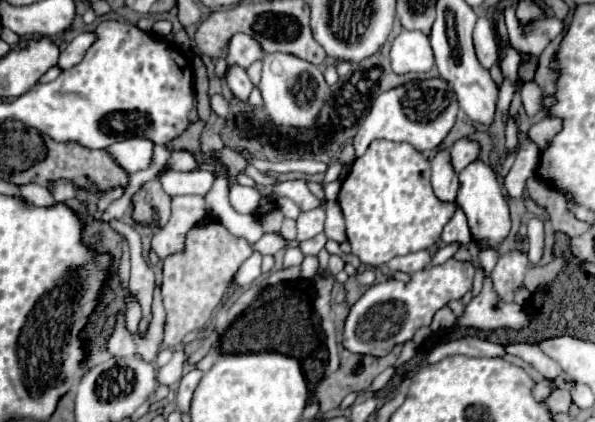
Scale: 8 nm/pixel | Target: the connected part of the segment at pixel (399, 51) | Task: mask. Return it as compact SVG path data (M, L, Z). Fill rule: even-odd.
M403 30L391 46L391 66L397 74L427 72L435 64L429 38L419 30Z

